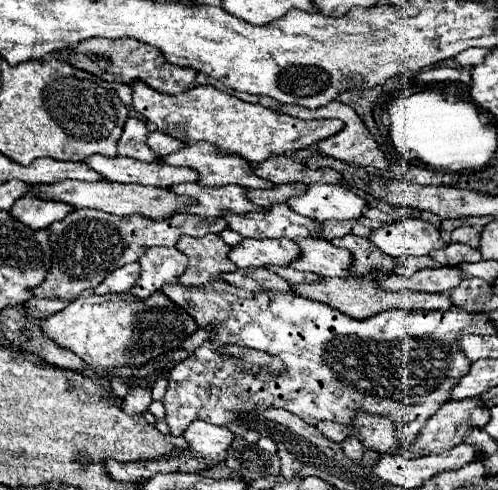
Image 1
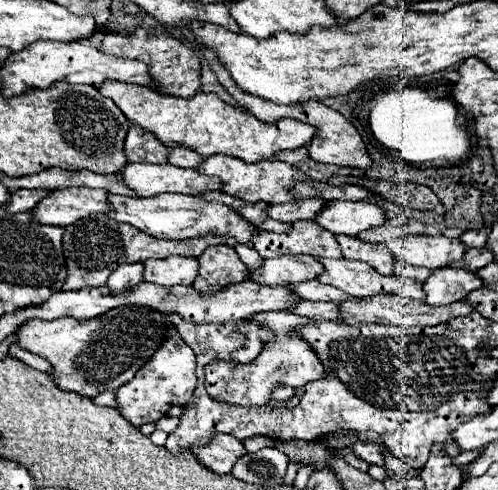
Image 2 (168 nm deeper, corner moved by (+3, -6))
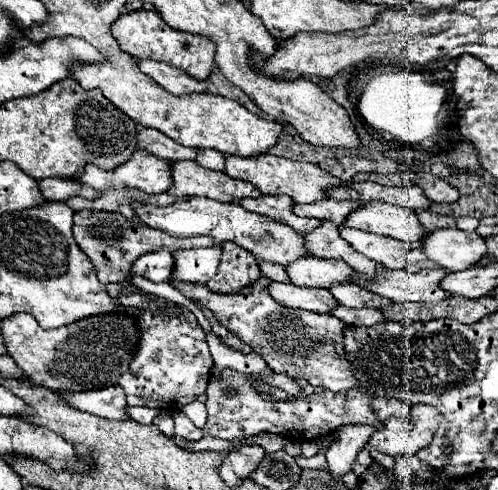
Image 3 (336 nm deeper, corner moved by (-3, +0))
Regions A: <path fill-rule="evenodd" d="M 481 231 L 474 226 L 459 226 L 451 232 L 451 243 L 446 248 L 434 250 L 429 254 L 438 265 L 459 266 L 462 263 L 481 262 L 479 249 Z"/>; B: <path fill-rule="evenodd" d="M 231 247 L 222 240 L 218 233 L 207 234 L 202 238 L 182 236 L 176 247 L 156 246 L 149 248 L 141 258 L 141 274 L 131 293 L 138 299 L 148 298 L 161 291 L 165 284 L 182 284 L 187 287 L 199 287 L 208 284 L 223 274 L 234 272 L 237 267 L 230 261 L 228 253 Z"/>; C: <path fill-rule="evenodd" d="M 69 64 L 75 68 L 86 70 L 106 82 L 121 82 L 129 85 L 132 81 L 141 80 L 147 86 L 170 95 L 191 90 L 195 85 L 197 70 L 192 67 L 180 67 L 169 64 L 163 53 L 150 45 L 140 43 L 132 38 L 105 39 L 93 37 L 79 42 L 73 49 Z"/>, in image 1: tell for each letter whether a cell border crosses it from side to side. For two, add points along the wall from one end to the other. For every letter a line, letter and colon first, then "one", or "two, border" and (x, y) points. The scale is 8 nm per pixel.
A: two, border (451, 243), (465, 243), (478, 249)
B: two, border (175, 247), (187, 257), (188, 261), (185, 270), (178, 277), (179, 282)
C: one

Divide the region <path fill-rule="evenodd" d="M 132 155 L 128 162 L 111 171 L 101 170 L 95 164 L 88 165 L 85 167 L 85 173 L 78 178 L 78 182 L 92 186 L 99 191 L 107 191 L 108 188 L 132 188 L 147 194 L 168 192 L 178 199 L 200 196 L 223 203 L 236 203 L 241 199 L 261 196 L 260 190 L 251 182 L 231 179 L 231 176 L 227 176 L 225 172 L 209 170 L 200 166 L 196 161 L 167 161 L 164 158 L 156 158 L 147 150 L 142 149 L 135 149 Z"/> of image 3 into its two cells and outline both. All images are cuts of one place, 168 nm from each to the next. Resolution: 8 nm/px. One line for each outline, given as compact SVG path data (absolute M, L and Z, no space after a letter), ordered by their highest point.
M135 149L132 155L128 162L111 171L101 170L95 164L88 165L78 182L99 191L132 188L147 194L168 192L173 187L172 161L156 158L142 149Z
M196 161L172 162L171 176L173 187L168 193L178 199L200 196L223 203L236 203L241 199L261 196L260 190L251 182L231 179L225 172L209 170Z

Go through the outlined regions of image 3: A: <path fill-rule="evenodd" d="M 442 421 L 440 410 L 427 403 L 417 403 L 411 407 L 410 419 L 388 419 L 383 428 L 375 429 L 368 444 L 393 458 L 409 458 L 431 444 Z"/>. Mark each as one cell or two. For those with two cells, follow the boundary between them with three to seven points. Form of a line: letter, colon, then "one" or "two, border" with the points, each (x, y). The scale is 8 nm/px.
A: one

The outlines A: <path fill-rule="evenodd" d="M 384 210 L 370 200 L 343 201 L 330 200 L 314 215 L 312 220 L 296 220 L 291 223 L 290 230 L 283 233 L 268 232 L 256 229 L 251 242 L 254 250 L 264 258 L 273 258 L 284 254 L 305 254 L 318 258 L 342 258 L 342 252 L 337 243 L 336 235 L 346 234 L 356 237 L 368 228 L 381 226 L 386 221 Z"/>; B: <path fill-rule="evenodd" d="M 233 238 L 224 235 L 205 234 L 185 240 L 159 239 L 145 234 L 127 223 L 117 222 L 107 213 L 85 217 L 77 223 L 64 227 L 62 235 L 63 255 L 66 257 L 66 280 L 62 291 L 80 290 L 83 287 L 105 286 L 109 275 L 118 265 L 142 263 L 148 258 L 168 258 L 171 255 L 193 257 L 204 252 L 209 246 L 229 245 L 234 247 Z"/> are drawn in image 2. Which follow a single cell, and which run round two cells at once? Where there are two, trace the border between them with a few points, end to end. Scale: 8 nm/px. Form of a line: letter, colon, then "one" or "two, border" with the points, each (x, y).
A: two, border (312, 220), (329, 229), (335, 235)
B: one

